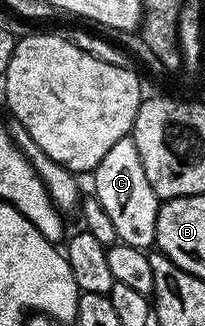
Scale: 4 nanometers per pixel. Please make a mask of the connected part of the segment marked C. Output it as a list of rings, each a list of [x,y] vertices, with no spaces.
[[[131,138],[114,142],[106,158],[102,158],[94,173],[96,188],[94,194],[100,200],[102,210],[110,214],[119,243],[145,250],[156,243],[156,223],[161,201],[154,194],[150,182],[146,182],[146,170],[142,170],[142,158],[138,158],[138,146]]]

